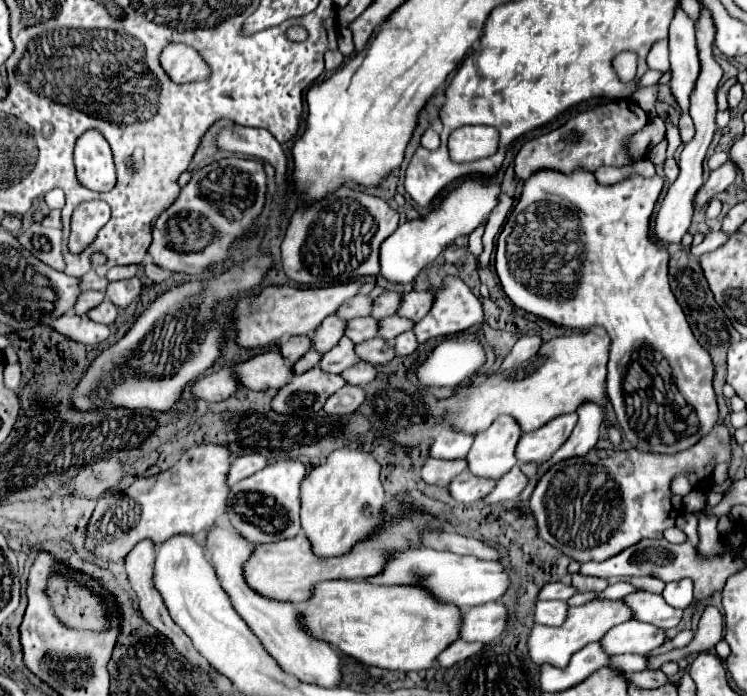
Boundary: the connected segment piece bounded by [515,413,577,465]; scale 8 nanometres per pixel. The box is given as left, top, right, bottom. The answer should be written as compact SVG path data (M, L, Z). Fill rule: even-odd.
M567 413L561 417L551 419L547 425L543 425L537 431L523 433L519 439L519 445L515 449L515 457L519 463L537 463L549 461L553 453L567 441L573 427L577 423L577 413Z

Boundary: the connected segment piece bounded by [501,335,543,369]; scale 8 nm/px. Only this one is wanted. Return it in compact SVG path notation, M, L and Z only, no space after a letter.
M523 335L523 337L515 343L515 347L511 349L511 353L503 359L501 369L509 369L509 367L515 367L515 365L527 361L529 357L533 357L533 355L539 351L539 345L541 345L541 343L543 343L541 337L527 337L527 335Z

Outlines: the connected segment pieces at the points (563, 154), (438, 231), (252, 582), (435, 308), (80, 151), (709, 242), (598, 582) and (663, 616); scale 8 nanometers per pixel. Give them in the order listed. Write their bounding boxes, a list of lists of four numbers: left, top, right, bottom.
[[515,99,647,179],[379,179,501,285],[243,491,453,605],[413,275,485,343],[75,129,117,191],[690,230,729,256],[573,573,607,593],[623,591,681,629]]

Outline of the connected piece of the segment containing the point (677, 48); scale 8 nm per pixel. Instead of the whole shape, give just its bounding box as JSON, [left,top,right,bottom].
[669,9,699,143]

